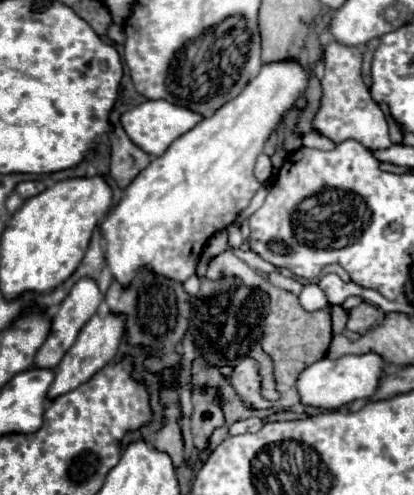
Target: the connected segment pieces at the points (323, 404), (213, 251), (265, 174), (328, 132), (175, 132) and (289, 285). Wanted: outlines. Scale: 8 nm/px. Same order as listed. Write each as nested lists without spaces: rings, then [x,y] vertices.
[[[363,354],[363,356],[343,356],[337,360],[323,358],[311,366],[307,366],[303,372],[299,372],[295,380],[297,394],[301,398],[301,404],[311,408],[323,408],[323,410],[337,410],[353,400],[359,398],[371,398],[379,376],[385,372],[387,362],[379,354]]]
[[[221,230],[217,232],[209,244],[205,246],[205,252],[202,253],[201,258],[211,258],[217,256],[219,252],[223,252],[227,248],[227,230]]]
[[[261,154],[257,158],[257,164],[255,164],[255,176],[257,176],[257,180],[259,182],[267,182],[269,176],[271,176],[271,170],[273,170],[273,166],[271,166],[269,156],[267,154]]]
[[[331,42],[325,48],[325,56],[327,56],[327,66],[325,66],[325,76],[321,78],[323,94],[319,110],[313,116],[313,128],[321,136],[333,140],[335,144],[353,138],[371,150],[389,148],[391,146],[389,124],[385,120],[383,110],[373,100],[369,88],[361,78],[361,50]]]
[[[147,100],[121,116],[121,124],[129,134],[129,138],[151,156],[161,156],[175,138],[189,132],[201,120],[203,116],[199,116],[197,112],[191,112],[189,108],[179,108],[167,100]]]
[[[269,274],[269,282],[281,290],[287,290],[287,292],[293,292],[293,294],[299,294],[303,290],[303,286],[293,280],[293,278],[287,278],[283,274]]]

